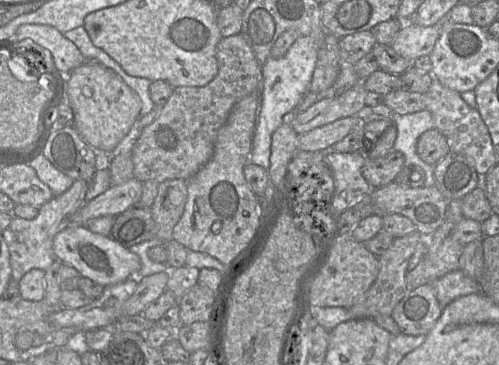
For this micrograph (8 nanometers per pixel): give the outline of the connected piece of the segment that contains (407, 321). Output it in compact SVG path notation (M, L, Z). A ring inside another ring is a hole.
M433 284L407 291L391 313L392 319L406 335L426 335L440 317L440 306Z

